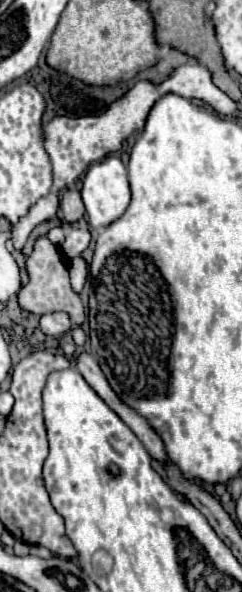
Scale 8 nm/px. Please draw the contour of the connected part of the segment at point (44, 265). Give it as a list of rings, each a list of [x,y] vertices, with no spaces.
[[[40,236],[34,242],[34,250],[32,254],[26,258],[26,272],[28,272],[28,284],[22,286],[22,290],[18,292],[18,304],[22,310],[30,312],[30,314],[52,314],[52,312],[66,312],[72,320],[72,324],[80,324],[82,322],[82,300],[80,294],[76,294],[70,286],[70,276],[68,276],[68,260],[62,258],[62,250],[52,244],[46,236]]]

